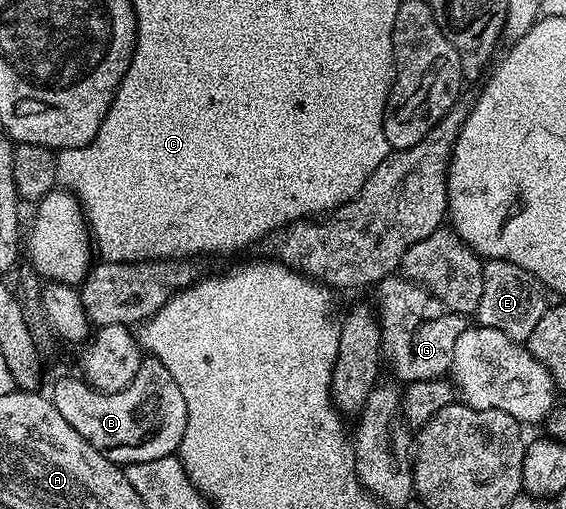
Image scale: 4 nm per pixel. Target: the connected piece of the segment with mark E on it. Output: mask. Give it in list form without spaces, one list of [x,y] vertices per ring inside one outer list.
[[[488,259],[484,261],[484,282],[482,299],[478,303],[474,317],[477,322],[491,329],[502,331],[510,339],[527,342],[530,331],[534,331],[538,319],[550,307],[549,290],[530,271],[509,261]]]

